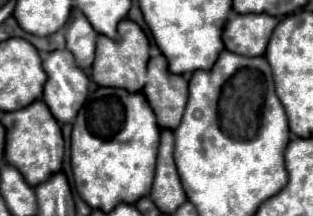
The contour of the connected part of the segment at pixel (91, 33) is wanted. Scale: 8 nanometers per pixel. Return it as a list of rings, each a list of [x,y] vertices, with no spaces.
[[[85,16],[75,18],[69,24],[69,28],[65,32],[65,40],[67,40],[67,50],[73,54],[77,66],[89,68],[95,58],[97,32],[93,30],[93,26],[89,26],[89,20]]]

